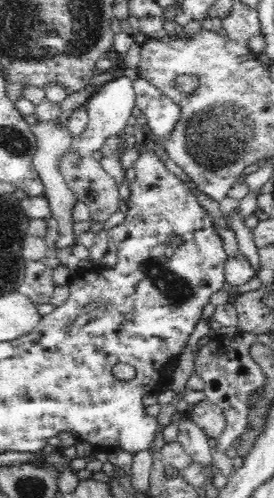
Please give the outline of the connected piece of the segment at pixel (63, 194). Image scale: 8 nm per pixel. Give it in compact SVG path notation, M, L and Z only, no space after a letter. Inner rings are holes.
M40 121L37 125L31 125L30 129L36 139L36 153L33 157L33 166L34 169L37 170L39 179L43 182L44 196L49 202L52 214L58 219L59 223L61 223L62 232L56 241L56 247L69 247L75 243L75 233L73 233L73 227L75 227L75 221L73 221L73 207L75 207L77 196L65 183L59 170L59 161L61 161L63 155L69 151L75 138L71 136L69 129L59 124L58 121Z

